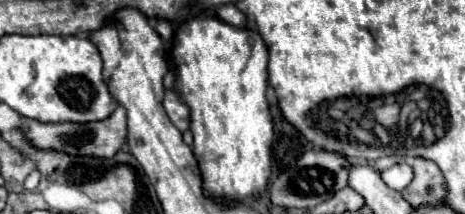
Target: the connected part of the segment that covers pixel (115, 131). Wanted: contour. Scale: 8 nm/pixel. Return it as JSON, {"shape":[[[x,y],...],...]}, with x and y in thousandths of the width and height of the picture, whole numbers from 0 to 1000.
{"shape":[[[252,500],[239,547],[200,575],[88,575],[45,547],[41,603],[49,612],[54,650],[84,706],[127,706],[157,734],[239,743],[273,659],[273,528],[265,500]]]}

